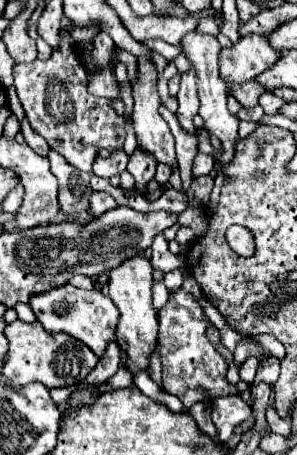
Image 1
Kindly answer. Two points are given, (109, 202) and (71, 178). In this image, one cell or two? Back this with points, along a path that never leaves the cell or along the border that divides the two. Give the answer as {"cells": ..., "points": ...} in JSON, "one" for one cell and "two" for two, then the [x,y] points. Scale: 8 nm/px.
{"cells":"two","points":[[92,191],[92,194],[89,199],[90,203],[88,212],[94,218]]}

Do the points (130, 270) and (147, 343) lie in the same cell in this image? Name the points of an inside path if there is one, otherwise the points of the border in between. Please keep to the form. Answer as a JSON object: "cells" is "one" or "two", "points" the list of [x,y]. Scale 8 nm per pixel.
{"cells":"one","points":[[144,326]]}

